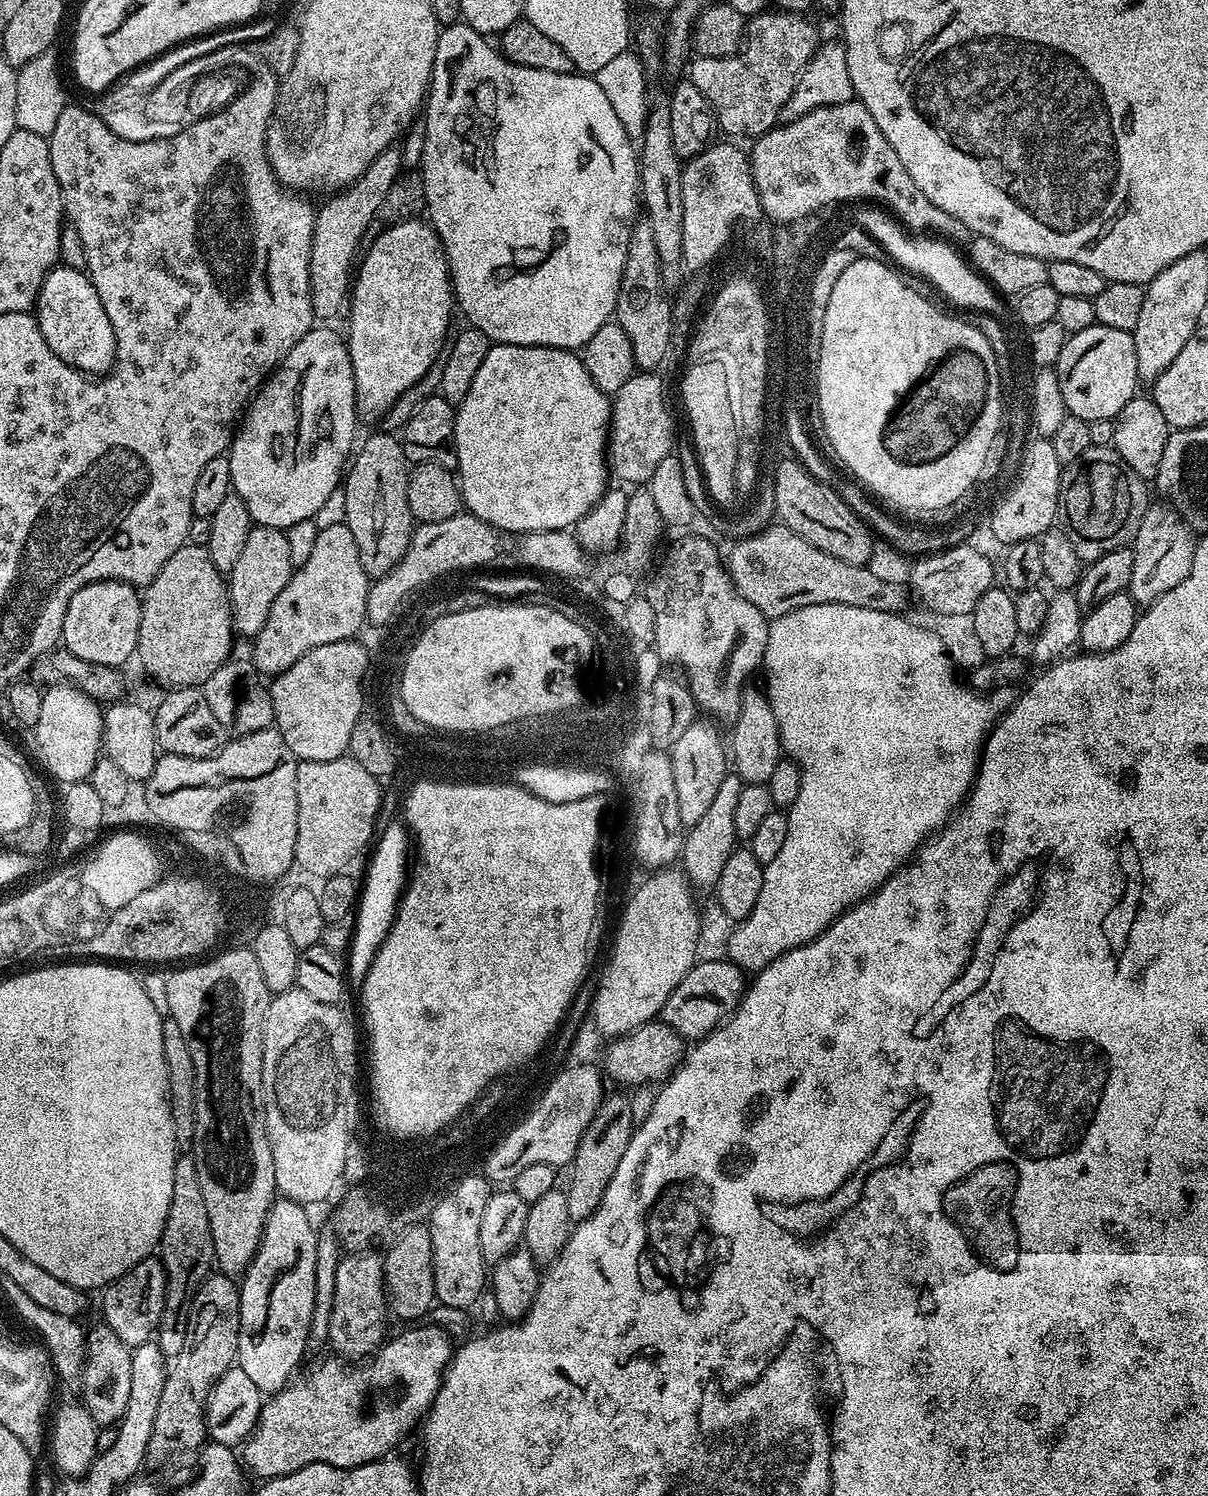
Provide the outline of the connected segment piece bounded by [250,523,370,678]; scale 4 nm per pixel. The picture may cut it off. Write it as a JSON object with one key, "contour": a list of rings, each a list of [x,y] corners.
{"contour":[[[343,523],[336,526],[329,526],[320,530],[318,539],[310,550],[310,558],[302,562],[293,571],[290,582],[274,598],[274,606],[270,606],[270,618],[266,618],[266,626],[251,641],[252,656],[251,663],[256,665],[257,672],[261,677],[274,678],[282,674],[302,654],[314,650],[318,646],[326,646],[330,642],[339,640],[350,640],[357,635],[360,627],[365,627],[367,614],[367,596],[370,587],[370,577],[362,566],[362,558],[358,554],[358,542],[354,542],[354,534]]]}

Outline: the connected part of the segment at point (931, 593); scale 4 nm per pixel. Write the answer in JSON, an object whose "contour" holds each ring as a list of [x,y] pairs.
{"contour":[[[971,543],[959,544],[957,548],[946,548],[943,552],[933,552],[930,556],[921,556],[915,561],[912,568],[912,584],[910,588],[913,593],[920,595],[920,600],[928,608],[933,608],[940,618],[964,618],[972,613],[978,598],[986,594],[988,588],[993,587],[992,564],[976,548],[971,548]]]}

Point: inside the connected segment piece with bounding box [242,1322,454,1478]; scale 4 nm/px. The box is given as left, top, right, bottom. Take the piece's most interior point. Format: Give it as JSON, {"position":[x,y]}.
{"position":[346,1417]}

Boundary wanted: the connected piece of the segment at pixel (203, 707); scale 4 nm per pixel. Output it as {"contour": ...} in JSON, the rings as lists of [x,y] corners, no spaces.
{"contour":[[[199,687],[173,688],[163,695],[152,717],[159,751],[182,758],[217,756],[230,737],[222,722],[214,718],[214,710],[210,710],[210,702],[206,702],[203,691]]]}

